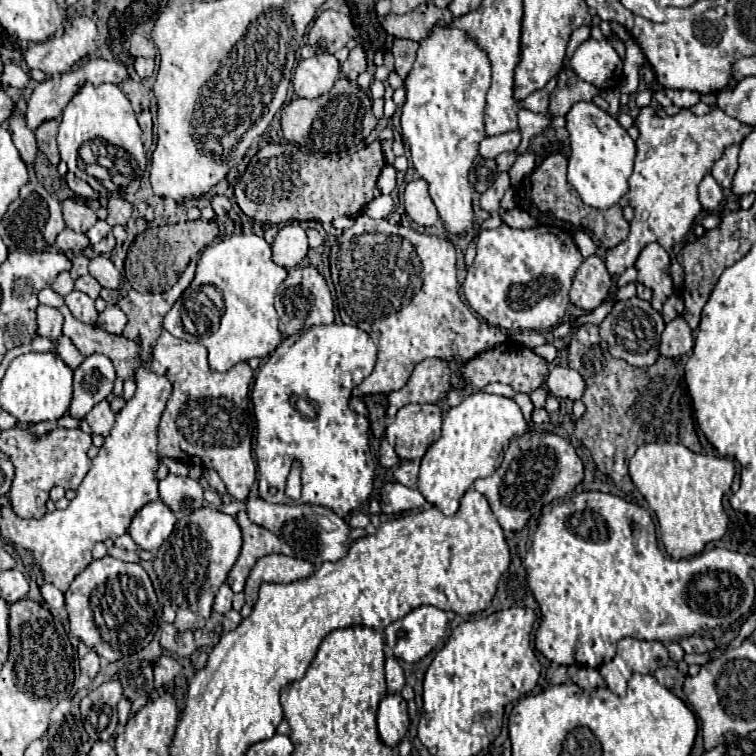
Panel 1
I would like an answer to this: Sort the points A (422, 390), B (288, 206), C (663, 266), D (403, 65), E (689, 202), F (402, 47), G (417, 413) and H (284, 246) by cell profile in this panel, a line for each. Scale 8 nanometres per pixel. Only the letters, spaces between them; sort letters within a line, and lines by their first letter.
A
B
C
D F
E
G
H

